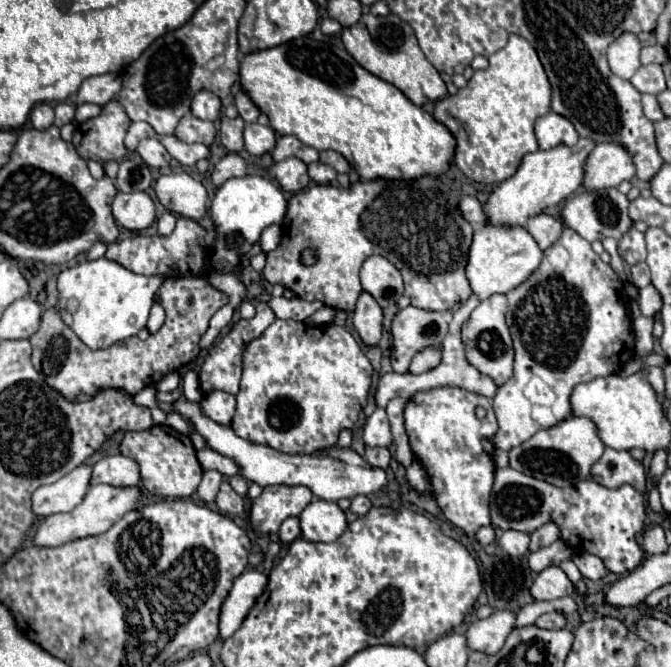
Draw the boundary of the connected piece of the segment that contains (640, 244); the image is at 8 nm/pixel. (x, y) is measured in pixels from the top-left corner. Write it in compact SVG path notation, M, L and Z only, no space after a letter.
M635 227L629 229L629 231L621 237L621 241L619 241L619 253L621 253L621 257L623 257L629 265L635 265L635 263L645 261L645 257L647 257L645 235L639 233Z

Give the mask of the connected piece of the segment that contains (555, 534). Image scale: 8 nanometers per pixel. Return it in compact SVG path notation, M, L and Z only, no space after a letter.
M547 521L545 525L541 525L539 529L535 529L531 533L531 545L529 545L529 549L533 551L533 549L545 547L545 545L551 545L553 541L559 539L559 533L561 533L559 525L555 521Z

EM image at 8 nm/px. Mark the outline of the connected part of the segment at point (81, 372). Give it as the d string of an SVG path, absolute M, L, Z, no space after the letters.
M207 277L165 279L165 283L159 287L159 303L167 313L163 327L145 341L139 337L129 337L97 351L91 351L63 323L57 309L47 309L41 317L41 329L29 339L33 343L33 367L67 399L75 399L77 393L95 395L99 389L107 387L123 389L125 393L135 395L141 391L141 387L155 387L167 373L177 371L199 355L199 337L207 331L213 313L227 301L229 297L211 287Z

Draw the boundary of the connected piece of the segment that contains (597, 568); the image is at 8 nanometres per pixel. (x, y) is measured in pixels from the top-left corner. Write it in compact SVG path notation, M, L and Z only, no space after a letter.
M575 553L573 555L573 561L575 561L577 569L583 573L583 577L587 577L591 581L597 581L597 579L601 579L601 577L607 575L607 569L605 569L603 561L597 555L591 555L591 553Z

